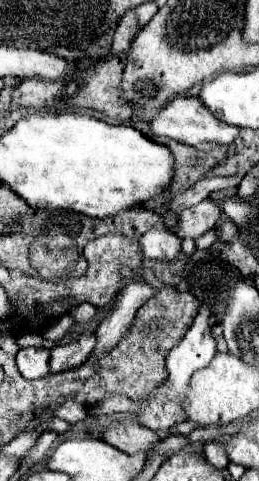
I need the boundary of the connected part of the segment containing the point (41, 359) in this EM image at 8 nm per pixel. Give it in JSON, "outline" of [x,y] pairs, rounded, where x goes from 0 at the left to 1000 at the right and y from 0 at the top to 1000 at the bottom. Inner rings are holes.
{"outline":[[[81,723],[66,732],[66,765],[97,790],[166,786],[189,778],[189,728],[135,728],[135,723]]]}

